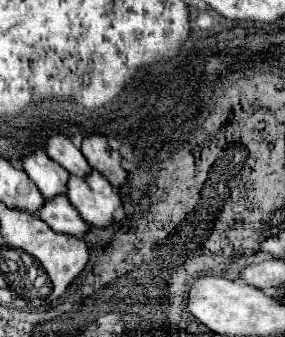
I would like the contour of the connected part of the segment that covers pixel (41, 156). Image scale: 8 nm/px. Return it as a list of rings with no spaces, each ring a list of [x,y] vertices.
[[[33,151],[23,159],[25,173],[37,183],[39,191],[45,195],[45,199],[53,199],[57,195],[67,193],[67,181],[69,171],[65,171],[59,163],[51,161],[45,151]]]

